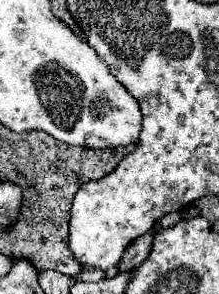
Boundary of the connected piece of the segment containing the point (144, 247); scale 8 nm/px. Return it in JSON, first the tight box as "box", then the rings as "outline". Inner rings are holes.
{"box":[118,229,154,272],"outline":[[[151,229],[126,249],[118,265],[120,272],[132,270],[141,265],[150,254],[154,235],[154,231]]]}

